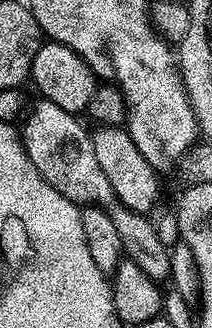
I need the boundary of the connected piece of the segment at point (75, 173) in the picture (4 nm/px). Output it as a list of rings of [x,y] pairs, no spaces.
[[[43,98],[37,99],[37,104],[23,117],[22,139],[24,149],[34,162],[38,174],[58,190],[68,200],[77,206],[97,206],[105,208],[114,218],[114,226],[118,229],[118,238],[122,238],[124,256],[133,260],[150,278],[157,282],[167,281],[170,277],[170,249],[158,238],[156,226],[147,215],[132,212],[122,206],[106,178],[102,174],[102,166],[98,166],[98,158],[94,154],[94,146],[89,129],[79,124],[77,117],[71,112],[62,110],[62,106],[54,106],[54,102]]]

